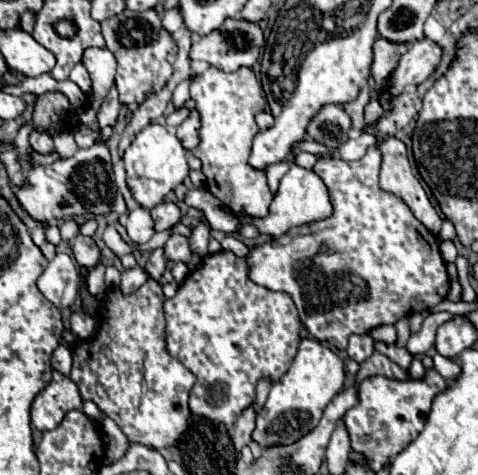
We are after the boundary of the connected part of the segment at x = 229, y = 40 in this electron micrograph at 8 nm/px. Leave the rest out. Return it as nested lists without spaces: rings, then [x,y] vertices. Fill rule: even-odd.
[[[226,19],[220,29],[212,31],[200,39],[194,39],[190,57],[208,61],[210,65],[214,65],[222,71],[236,71],[240,67],[252,67],[258,61],[262,49],[264,49],[264,33],[258,23],[250,23],[246,19]]]

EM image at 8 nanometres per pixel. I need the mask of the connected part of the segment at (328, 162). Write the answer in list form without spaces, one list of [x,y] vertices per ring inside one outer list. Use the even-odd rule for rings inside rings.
[[[368,147],[366,155],[358,161],[342,161],[342,159],[336,159],[336,157],[320,157],[318,163],[314,165],[314,171],[322,177],[322,181],[326,183],[328,191],[330,191],[330,201],[332,201],[332,207],[334,207],[334,213],[320,221],[320,223],[312,223],[308,227],[296,227],[292,231],[288,231],[286,235],[282,237],[276,237],[256,249],[250,251],[250,255],[246,257],[248,265],[250,265],[250,279],[262,287],[268,287],[272,291],[284,291],[292,297],[292,301],[296,303],[296,309],[298,309],[298,315],[300,315],[300,321],[304,323],[304,327],[308,329],[308,333],[312,337],[316,337],[318,341],[326,341],[330,345],[334,345],[336,349],[346,349],[348,345],[348,337],[352,333],[368,333],[370,329],[378,327],[378,325],[394,325],[398,319],[406,317],[406,315],[412,315],[412,313],[420,313],[420,311],[428,311],[432,309],[434,305],[438,305],[446,295],[448,295],[448,289],[450,289],[450,277],[448,277],[448,271],[446,271],[446,263],[442,261],[440,257],[440,249],[438,249],[438,241],[436,237],[412,215],[410,207],[396,195],[384,191],[378,183],[378,175],[380,175],[380,151],[378,147]]]

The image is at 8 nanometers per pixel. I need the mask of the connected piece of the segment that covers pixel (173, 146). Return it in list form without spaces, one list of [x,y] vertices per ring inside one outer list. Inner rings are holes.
[[[148,125],[144,127],[138,137],[132,141],[132,145],[124,151],[124,163],[128,173],[128,189],[134,197],[134,201],[144,209],[154,209],[156,205],[164,203],[168,193],[172,193],[186,177],[188,177],[188,163],[186,163],[186,151],[176,139],[176,135],[168,133],[162,125]]]

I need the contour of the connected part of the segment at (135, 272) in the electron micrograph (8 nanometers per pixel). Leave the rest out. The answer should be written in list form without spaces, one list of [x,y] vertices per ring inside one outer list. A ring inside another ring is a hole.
[[[134,267],[130,271],[122,271],[122,279],[120,279],[120,285],[118,289],[124,293],[124,295],[130,295],[134,293],[136,289],[140,289],[144,283],[146,283],[148,275],[144,275],[144,269],[142,267]]]

